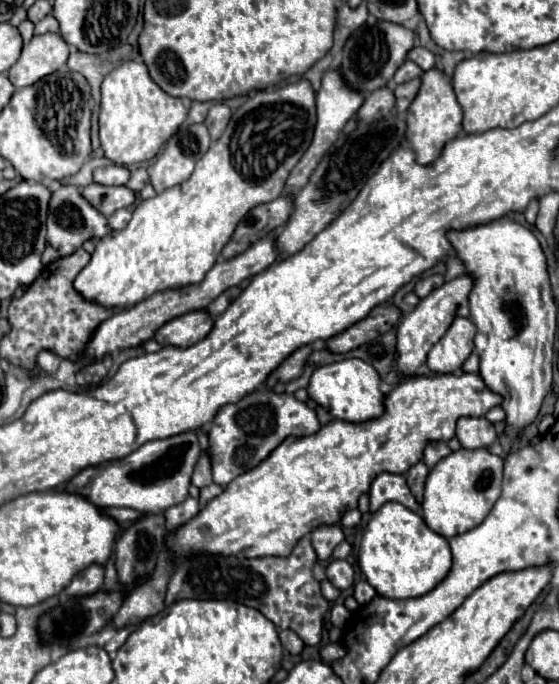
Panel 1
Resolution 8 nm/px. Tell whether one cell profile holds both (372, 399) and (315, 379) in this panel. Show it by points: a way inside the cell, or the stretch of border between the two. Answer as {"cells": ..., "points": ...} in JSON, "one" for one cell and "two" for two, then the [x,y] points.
{"cells":"one","points":[[346,393],[330,384]]}

